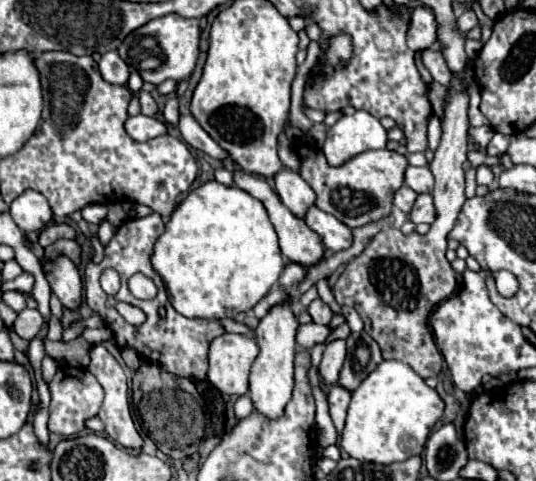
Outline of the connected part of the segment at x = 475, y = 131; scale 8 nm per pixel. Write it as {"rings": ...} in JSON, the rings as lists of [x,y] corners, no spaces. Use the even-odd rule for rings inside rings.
{"rings":[[[471,126],[469,130],[469,144],[479,144],[481,148],[485,148],[493,138],[493,130],[485,128],[485,126]]]}

